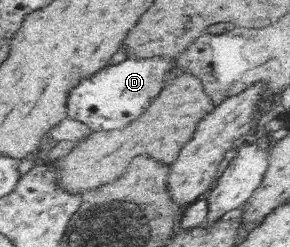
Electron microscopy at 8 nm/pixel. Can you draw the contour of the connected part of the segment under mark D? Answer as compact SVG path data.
M124 61L118 65L106 65L94 77L84 79L68 97L68 117L78 118L90 127L91 131L111 130L125 126L139 116L149 101L158 95L162 85L170 77L164 75L167 61Z

